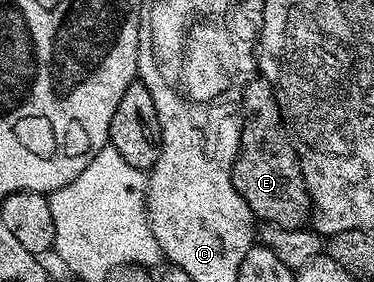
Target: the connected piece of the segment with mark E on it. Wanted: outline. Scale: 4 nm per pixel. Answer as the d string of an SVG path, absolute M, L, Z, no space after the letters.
M261 78L250 80L242 95L242 146L234 160L232 182L236 186L238 196L248 202L259 221L281 228L300 228L307 223L311 215L310 195L306 192L306 183L298 165L295 141L288 135L287 127L283 123L278 92L268 81Z

